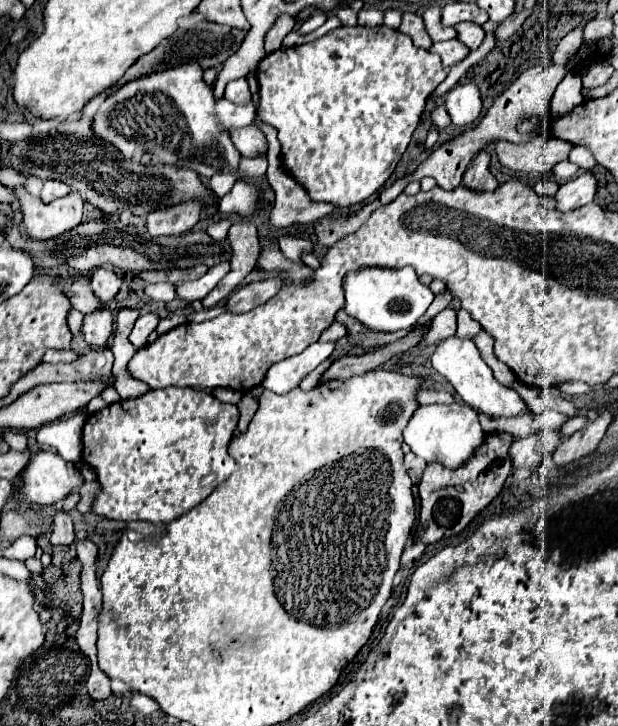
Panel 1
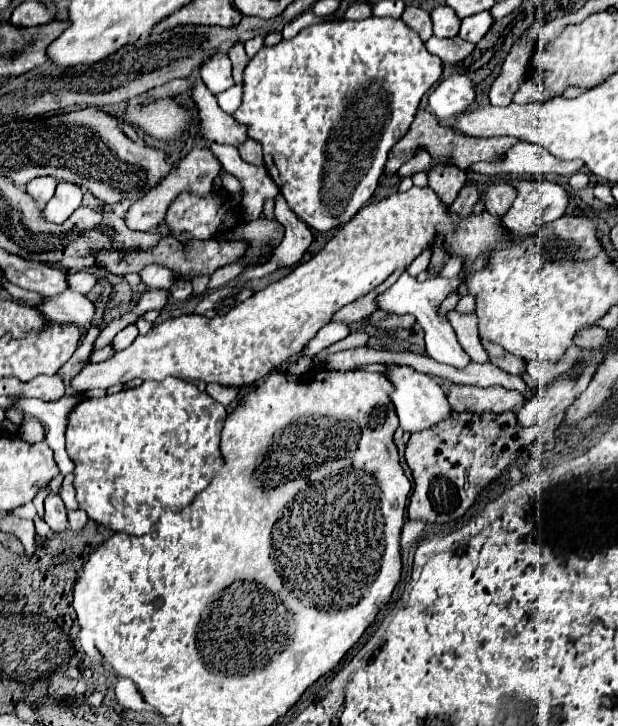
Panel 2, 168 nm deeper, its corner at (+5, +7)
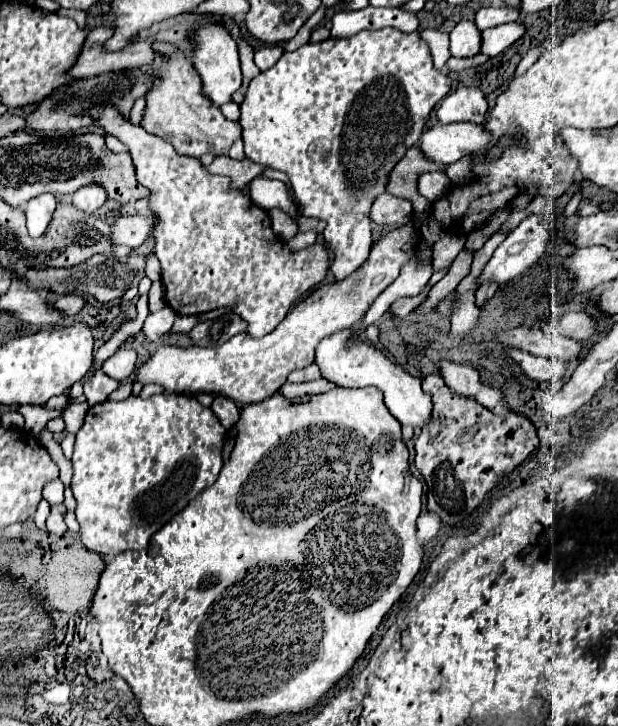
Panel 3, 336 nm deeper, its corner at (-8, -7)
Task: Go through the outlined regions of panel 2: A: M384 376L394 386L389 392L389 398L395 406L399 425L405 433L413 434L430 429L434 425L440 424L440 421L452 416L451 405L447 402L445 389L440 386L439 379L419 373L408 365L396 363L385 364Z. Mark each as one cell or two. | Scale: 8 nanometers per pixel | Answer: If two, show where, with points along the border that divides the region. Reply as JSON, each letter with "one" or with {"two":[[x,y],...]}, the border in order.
{"A":"one"}

